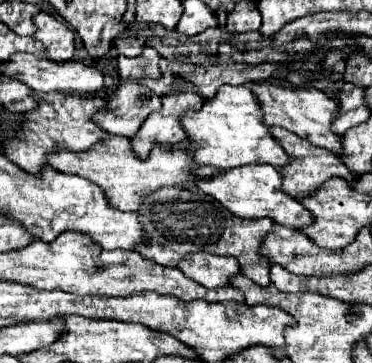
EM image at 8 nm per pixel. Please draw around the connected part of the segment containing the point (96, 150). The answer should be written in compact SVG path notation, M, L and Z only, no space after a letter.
M107 134L107 138L103 138L103 142L97 142L95 146L91 146L91 150L83 150L81 154L51 152L47 156L47 164L57 172L75 174L75 176L87 178L89 182L95 182L101 190L105 190L111 206L115 206L115 210L123 210L123 212L139 210L143 198L147 198L157 188L185 186L185 182L195 184L195 180L197 180L197 176L189 170L195 166L191 152L165 150L161 146L155 146L151 156L147 160L141 160L133 154L127 138L111 136L111 134Z

